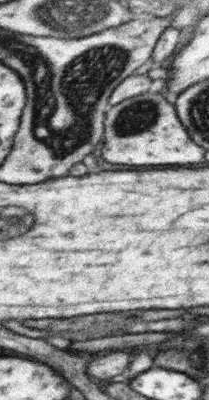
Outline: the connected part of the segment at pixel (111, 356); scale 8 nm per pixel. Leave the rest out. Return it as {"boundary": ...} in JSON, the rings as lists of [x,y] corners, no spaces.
{"boundary":[[[131,350],[108,351],[103,353],[103,356],[88,362],[85,372],[96,382],[97,380],[105,380],[110,383],[110,379],[114,375],[120,375],[120,373],[126,371],[132,360],[133,352]]]}

